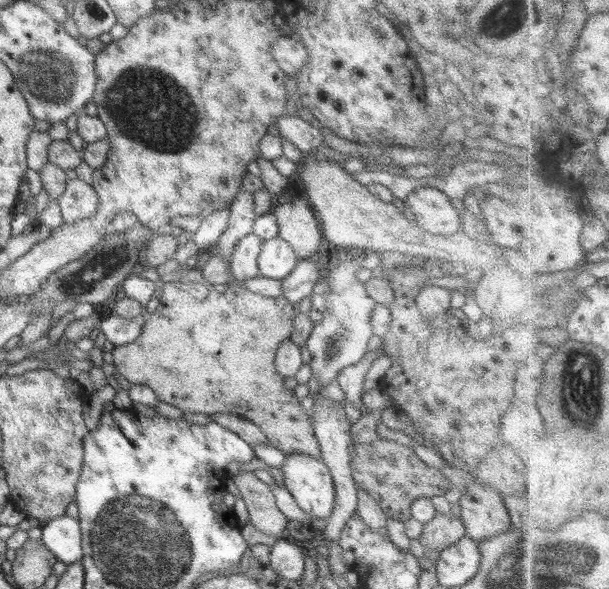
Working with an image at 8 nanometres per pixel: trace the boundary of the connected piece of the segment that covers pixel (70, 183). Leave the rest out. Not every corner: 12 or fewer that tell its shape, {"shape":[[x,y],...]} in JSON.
{"shape":[[68,179],[60,199],[64,224],[88,220],[98,210],[97,192]]}

